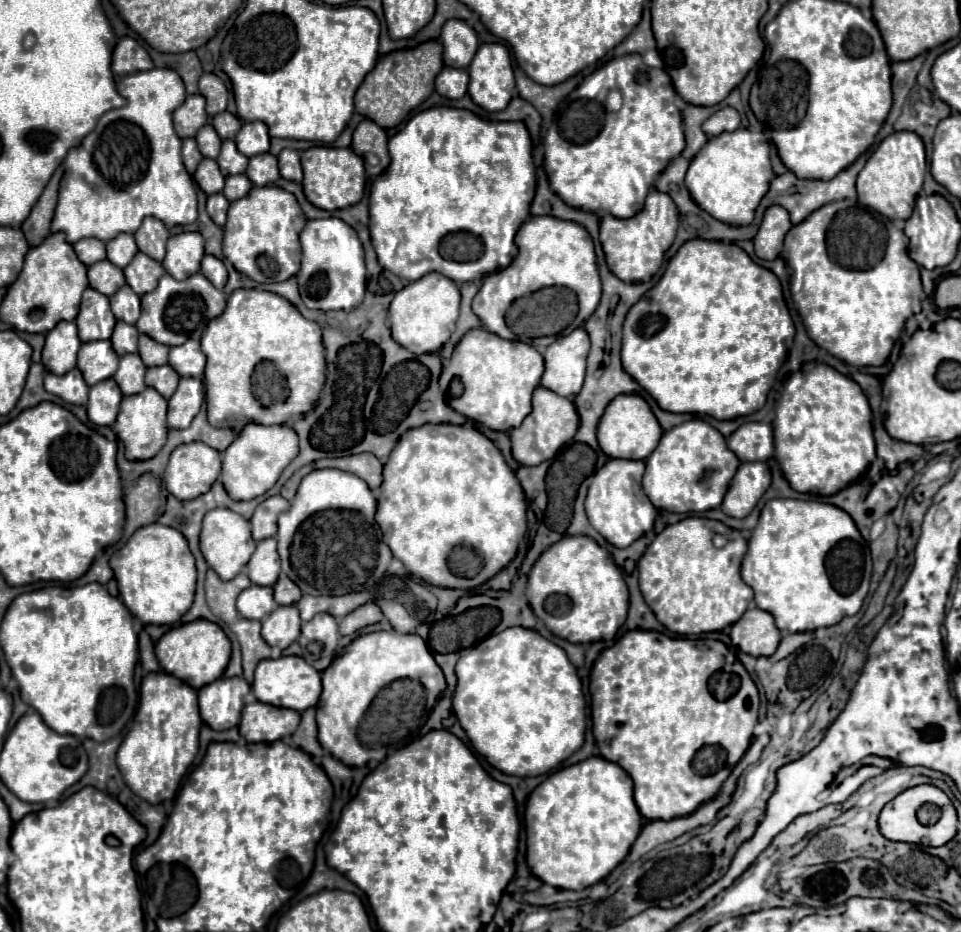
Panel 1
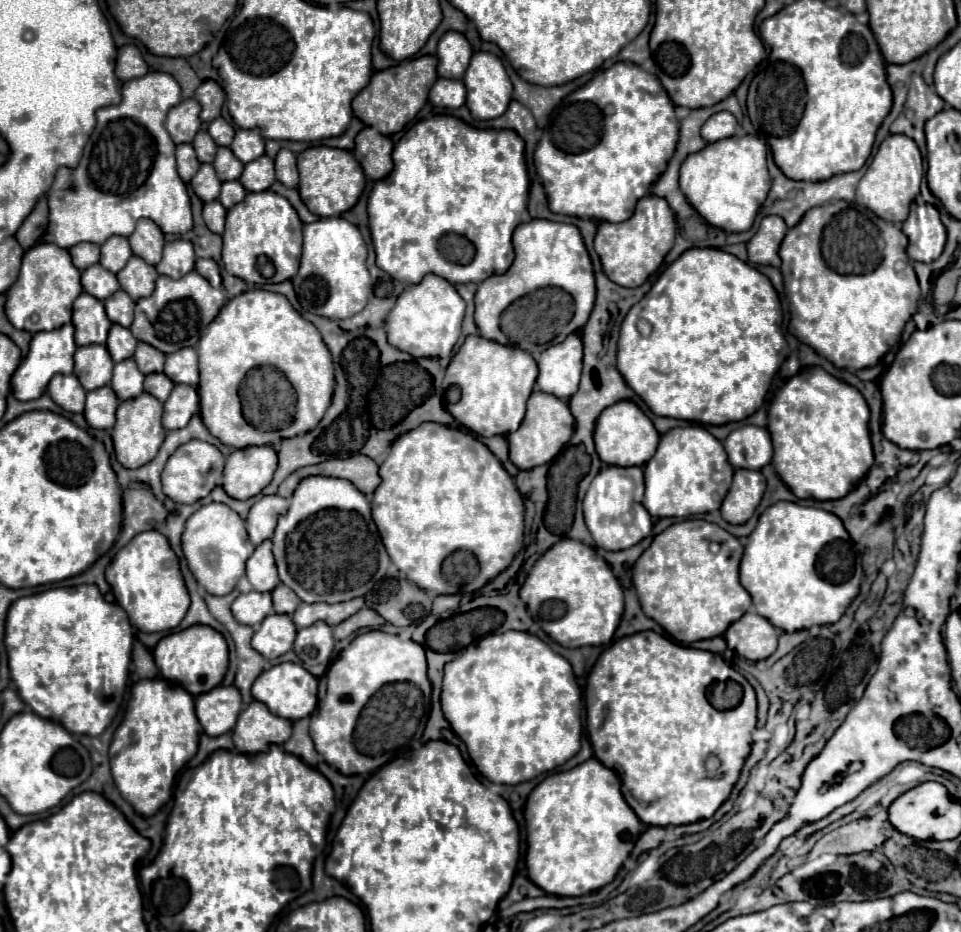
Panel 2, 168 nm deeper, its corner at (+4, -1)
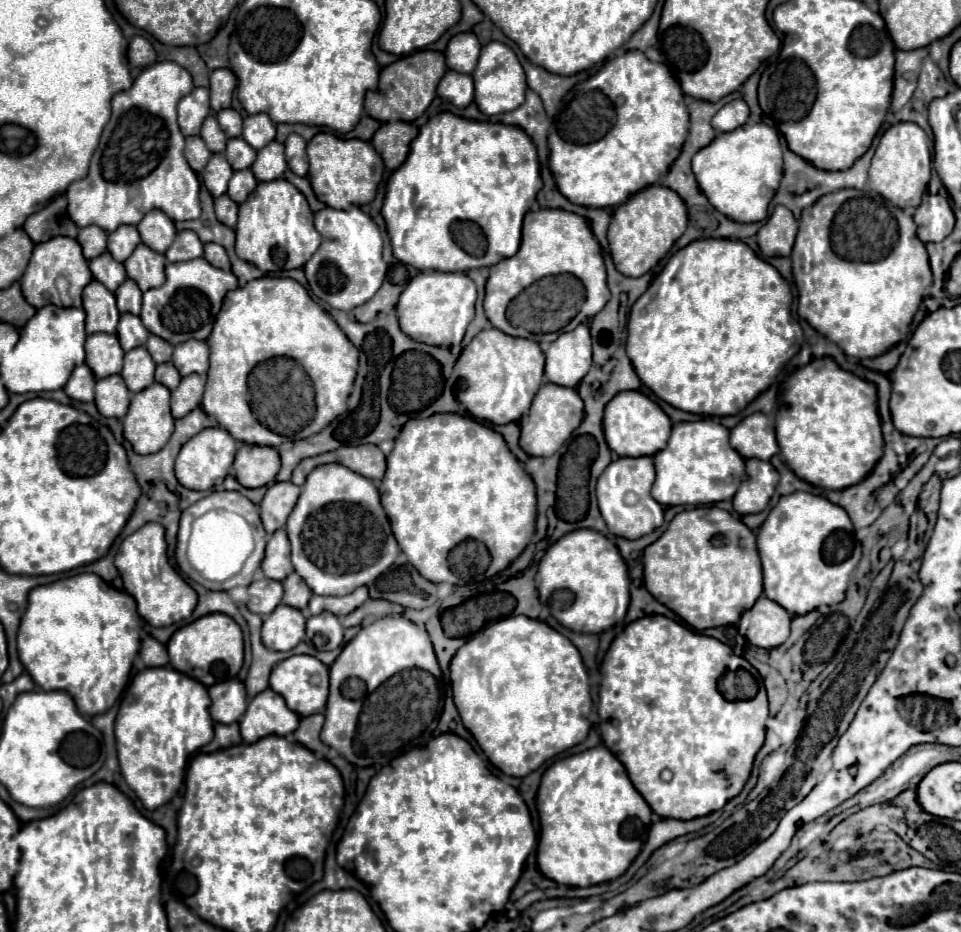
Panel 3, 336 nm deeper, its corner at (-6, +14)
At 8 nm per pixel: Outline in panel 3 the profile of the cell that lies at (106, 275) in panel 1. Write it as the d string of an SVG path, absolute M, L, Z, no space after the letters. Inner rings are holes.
M108 251L90 261L90 271L92 271L94 279L100 281L110 291L116 291L126 279L124 265L120 261L116 261Z

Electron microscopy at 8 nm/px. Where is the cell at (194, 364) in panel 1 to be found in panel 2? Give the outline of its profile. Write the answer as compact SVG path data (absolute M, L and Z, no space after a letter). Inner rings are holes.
M182 348L170 356L166 356L164 374L174 384L198 386L198 354L194 348Z

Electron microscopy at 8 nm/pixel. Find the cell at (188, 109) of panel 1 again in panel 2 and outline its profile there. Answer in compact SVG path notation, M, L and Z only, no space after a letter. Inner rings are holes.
M194 98L182 100L168 112L166 130L170 132L174 144L192 142L200 130L200 104Z

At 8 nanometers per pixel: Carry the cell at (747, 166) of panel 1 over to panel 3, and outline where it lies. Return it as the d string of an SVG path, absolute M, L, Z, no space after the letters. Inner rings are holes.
M759 122L754 125L738 127L730 133L716 135L704 149L700 149L692 157L692 171L696 175L696 181L702 189L702 193L708 197L708 201L728 219L738 223L754 223L762 221L768 215L768 205L774 193L778 191L780 177L782 177L782 149L780 149L780 137L771 126Z

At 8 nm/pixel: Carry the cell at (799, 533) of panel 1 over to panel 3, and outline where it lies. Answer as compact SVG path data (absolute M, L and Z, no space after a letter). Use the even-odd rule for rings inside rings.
M806 491L780 497L758 529L756 545L762 561L766 597L784 605L792 615L804 615L820 605L844 601L848 581L862 557L848 513L840 505L832 505L826 497Z

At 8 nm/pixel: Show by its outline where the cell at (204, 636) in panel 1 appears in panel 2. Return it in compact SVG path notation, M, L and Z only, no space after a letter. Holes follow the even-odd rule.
M194 626L164 636L154 648L154 660L164 680L186 688L186 692L190 692L192 696L198 696L220 686L220 682L224 680L228 670L228 646L224 636L214 628Z

